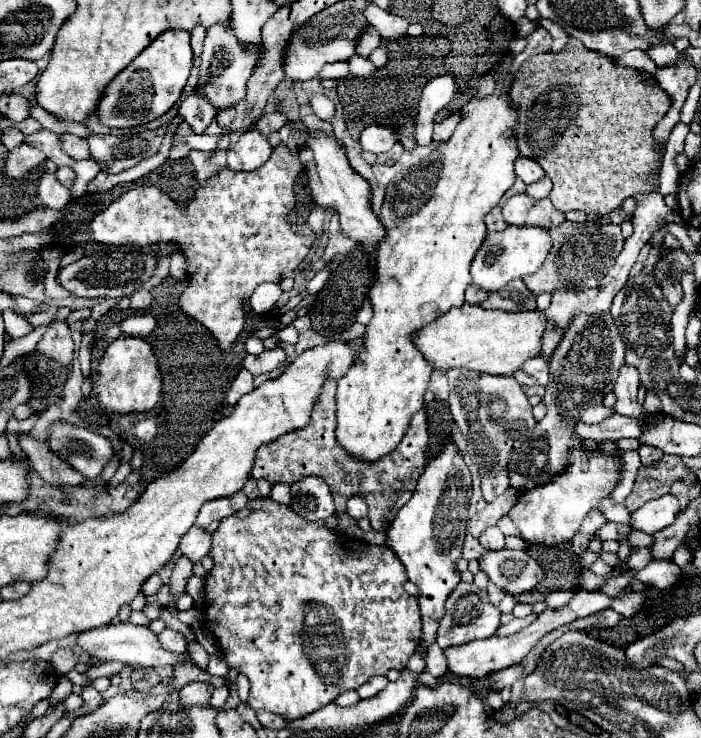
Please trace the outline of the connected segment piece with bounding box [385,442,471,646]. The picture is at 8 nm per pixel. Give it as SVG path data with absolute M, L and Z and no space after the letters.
M449 442L437 458L429 462L417 482L411 500L399 510L389 526L385 546L395 552L407 570L407 578L419 588L417 600L423 618L423 644L433 644L439 620L445 614L445 600L461 582L457 560L465 540L467 508L471 498L471 472L457 452L457 444Z

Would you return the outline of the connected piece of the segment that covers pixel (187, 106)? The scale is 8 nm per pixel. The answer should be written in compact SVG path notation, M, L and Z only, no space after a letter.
M187 96L181 104L179 104L179 110L177 110L183 120L187 124L191 124L193 132L197 134L203 134L205 128L213 122L213 118L217 116L217 110L213 110L213 106L209 106L209 102L205 102L205 98L201 96Z

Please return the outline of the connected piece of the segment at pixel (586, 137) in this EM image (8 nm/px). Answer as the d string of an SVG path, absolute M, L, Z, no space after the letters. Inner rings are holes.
M569 38L561 52L537 54L525 60L513 76L509 98L519 116L513 128L519 154L543 166L553 182L549 198L557 210L581 210L585 214L607 216L613 210L621 210L629 196L659 188L659 170L665 150L657 150L653 126L667 114L669 94L657 86L651 74L619 66L607 56L585 48L576 38Z

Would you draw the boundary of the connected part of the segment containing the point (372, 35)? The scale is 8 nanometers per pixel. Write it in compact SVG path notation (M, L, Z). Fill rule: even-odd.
M367 24L365 30L357 36L357 54L359 54L361 58L369 58L369 54L371 54L375 48L381 46L381 40L383 40L383 38L381 38L379 30L377 30L375 26Z

